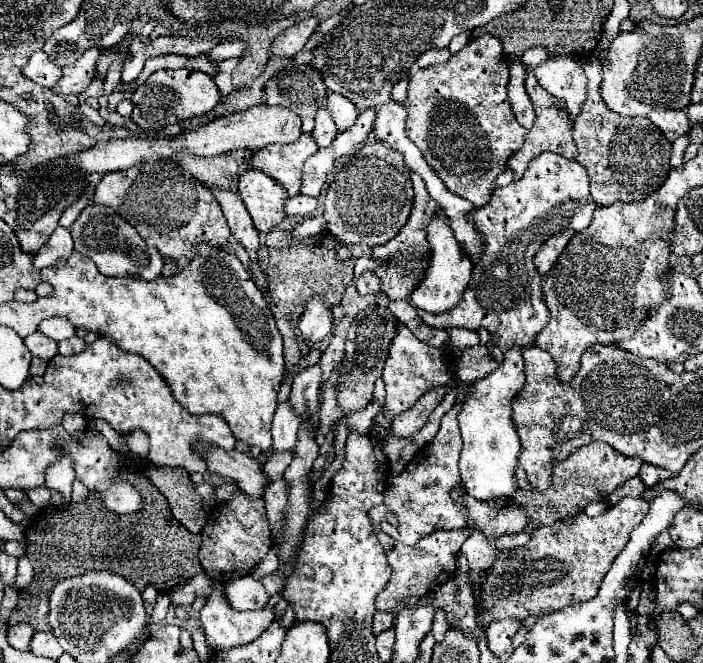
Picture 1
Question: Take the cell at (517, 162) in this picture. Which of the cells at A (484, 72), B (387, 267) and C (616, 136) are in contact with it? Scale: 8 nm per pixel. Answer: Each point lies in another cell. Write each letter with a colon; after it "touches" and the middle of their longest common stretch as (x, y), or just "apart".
A: touches (517, 150)
B: apart
C: touches (575, 143)

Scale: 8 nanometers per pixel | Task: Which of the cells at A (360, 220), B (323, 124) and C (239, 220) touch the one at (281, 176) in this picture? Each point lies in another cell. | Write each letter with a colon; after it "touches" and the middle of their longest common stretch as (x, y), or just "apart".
A: apart
B: touches (314, 141)
C: apart

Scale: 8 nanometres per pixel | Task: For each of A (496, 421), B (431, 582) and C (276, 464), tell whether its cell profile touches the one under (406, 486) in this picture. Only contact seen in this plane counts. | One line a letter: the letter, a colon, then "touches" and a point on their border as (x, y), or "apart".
A: touches (461, 440)
B: touches (419, 538)
C: apart

